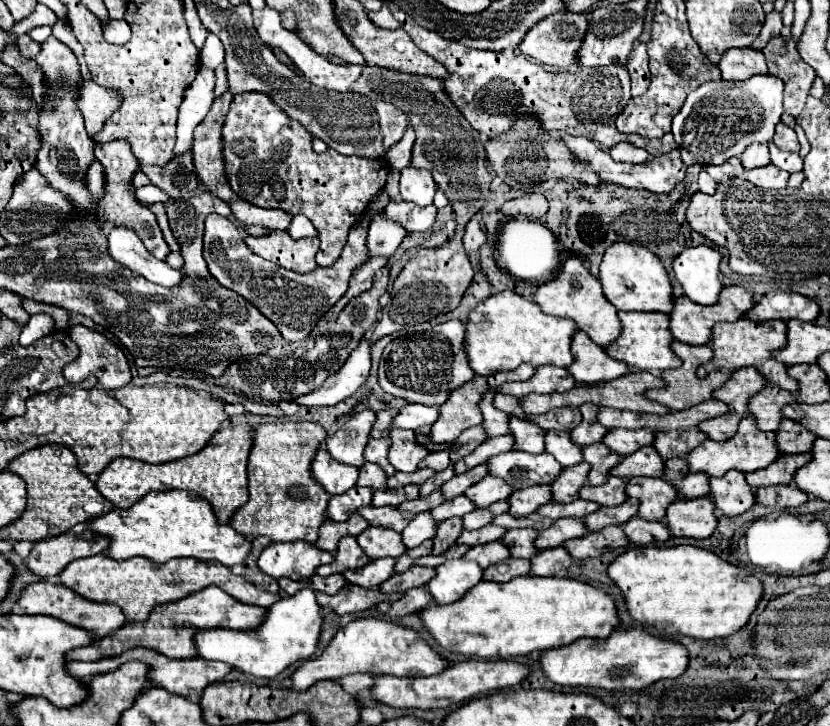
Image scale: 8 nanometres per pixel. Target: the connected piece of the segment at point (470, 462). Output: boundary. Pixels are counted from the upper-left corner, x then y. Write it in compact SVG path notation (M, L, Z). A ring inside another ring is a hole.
M506 435L506 437L490 437L472 455L468 455L466 459L462 459L460 463L454 465L456 475L458 473L464 473L464 471L468 471L468 469L472 469L476 465L486 463L490 457L496 457L500 453L508 453L512 449L514 449L514 437L512 435Z

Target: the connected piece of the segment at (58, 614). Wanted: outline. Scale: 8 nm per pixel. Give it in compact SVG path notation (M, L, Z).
M40 581L40 583L32 583L24 589L18 605L28 613L28 615L50 615L50 617L56 617L60 621L66 621L74 627L80 627L80 629L86 629L98 637L106 637L106 635L112 635L114 631L118 631L120 627L124 627L128 623L128 619L124 617L122 609L118 605L112 605L112 603L96 603L96 601L90 601L82 595L78 595L76 591L64 587L64 585L54 585L54 583L48 583L48 581Z

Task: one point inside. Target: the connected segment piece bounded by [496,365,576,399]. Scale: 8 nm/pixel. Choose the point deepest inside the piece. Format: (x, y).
(547, 379)

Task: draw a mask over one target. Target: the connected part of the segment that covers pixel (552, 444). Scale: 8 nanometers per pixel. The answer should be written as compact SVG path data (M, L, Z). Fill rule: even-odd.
M548 431L546 433L546 451L554 455L564 467L572 467L584 461L582 447L578 447L568 431Z

